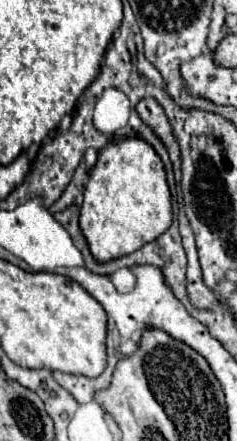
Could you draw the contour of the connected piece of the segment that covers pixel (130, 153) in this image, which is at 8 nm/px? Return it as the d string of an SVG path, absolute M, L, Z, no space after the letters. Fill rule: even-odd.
M123 138L119 142L105 146L99 152L97 164L89 174L89 182L85 186L85 200L79 210L79 226L95 260L109 262L139 250L143 244L159 238L171 226L171 220L171 192L165 180L163 162L157 156L157 152L141 138Z

